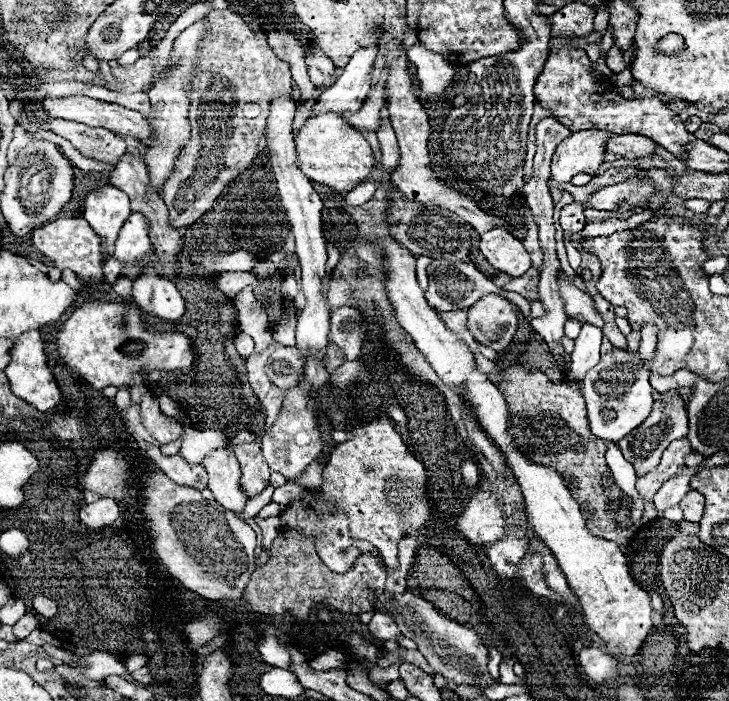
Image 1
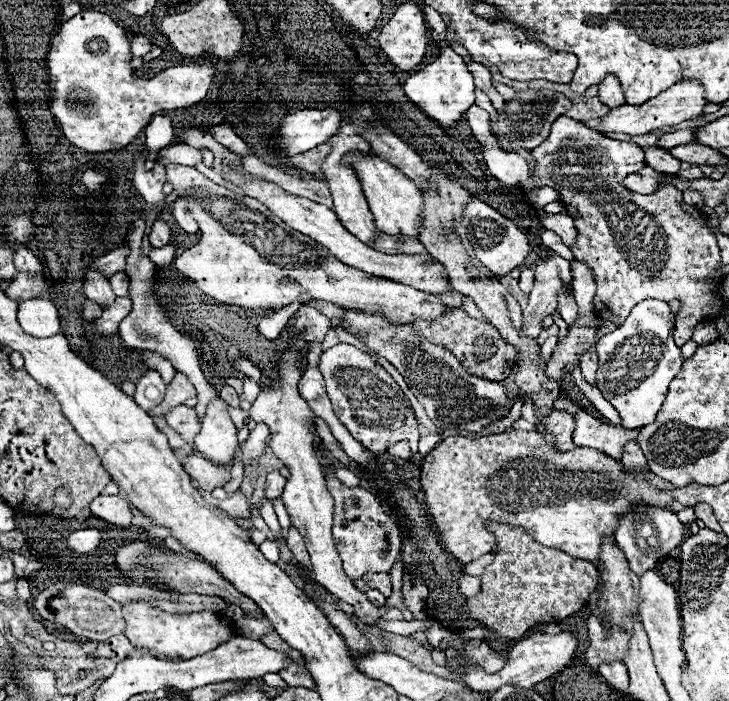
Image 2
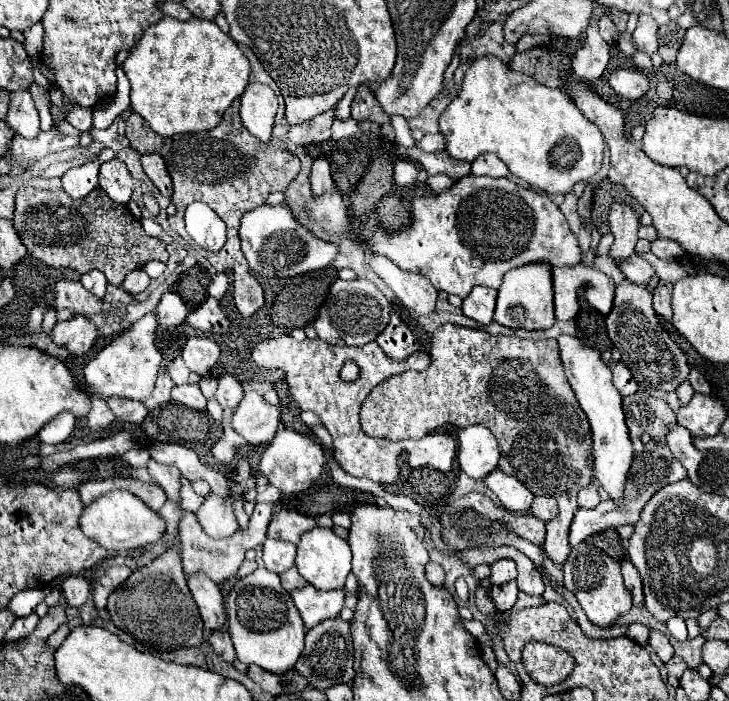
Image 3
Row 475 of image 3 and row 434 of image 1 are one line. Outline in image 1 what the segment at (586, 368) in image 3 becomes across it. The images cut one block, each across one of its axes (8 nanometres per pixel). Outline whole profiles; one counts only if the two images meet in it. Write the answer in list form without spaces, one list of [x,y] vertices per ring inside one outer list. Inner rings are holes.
[[[650,324],[644,326],[642,342],[636,354],[630,350],[612,348],[612,352],[604,354],[600,364],[594,366],[594,370],[590,370],[582,380],[582,394],[588,406],[590,430],[594,436],[608,442],[618,442],[626,434],[630,434],[636,426],[640,426],[650,414],[654,398],[652,398],[652,386],[648,382],[650,370],[642,364],[642,358],[654,356],[656,334],[658,334],[656,326],[650,326]]]

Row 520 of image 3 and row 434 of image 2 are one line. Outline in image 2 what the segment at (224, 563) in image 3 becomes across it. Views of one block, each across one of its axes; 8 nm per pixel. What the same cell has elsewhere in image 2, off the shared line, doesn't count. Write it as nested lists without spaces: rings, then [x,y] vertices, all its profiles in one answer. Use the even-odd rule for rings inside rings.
[[[174,406],[166,412],[166,422],[170,428],[174,428],[190,446],[194,446],[194,438],[200,432],[200,420],[194,408],[188,406]],[[256,424],[256,428],[250,432],[250,436],[238,446],[234,458],[242,458],[244,464],[250,464],[254,458],[262,456],[266,450],[266,442],[268,442],[268,426],[266,424]]]

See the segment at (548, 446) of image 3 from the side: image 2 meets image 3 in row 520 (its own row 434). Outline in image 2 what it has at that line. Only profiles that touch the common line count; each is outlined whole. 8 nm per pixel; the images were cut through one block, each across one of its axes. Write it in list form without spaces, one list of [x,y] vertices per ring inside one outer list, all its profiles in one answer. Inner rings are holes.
[[[554,410],[552,414],[546,416],[544,420],[546,430],[554,436],[554,444],[558,450],[572,450],[576,448],[572,442],[572,430],[574,430],[574,416],[568,412]]]

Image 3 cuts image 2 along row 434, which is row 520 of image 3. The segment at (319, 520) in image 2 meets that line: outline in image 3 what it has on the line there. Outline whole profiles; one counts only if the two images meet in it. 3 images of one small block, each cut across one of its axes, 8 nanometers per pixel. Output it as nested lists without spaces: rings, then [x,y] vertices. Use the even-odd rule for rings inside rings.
[[[278,510],[268,526],[268,536],[276,540],[284,540],[290,544],[298,544],[300,536],[316,526],[316,518],[304,516],[296,510]]]

